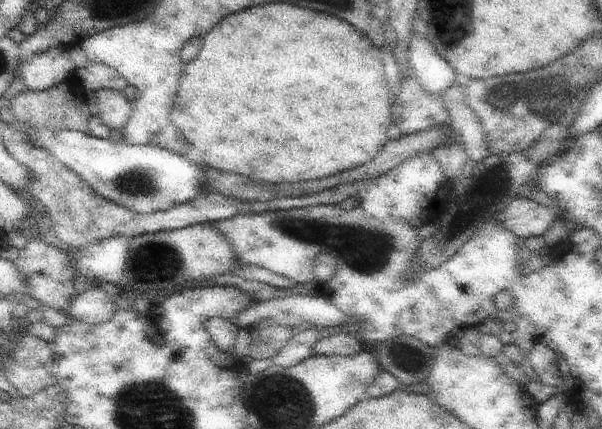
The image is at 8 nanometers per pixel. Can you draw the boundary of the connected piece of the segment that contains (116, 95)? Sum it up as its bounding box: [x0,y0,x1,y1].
[96,89,132,131]

